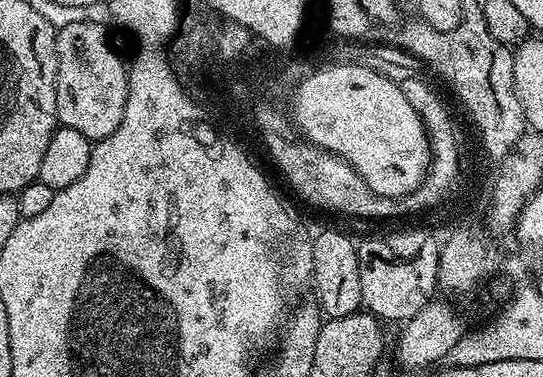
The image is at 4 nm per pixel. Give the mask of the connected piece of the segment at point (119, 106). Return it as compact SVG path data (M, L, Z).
M101 21L77 22L61 27L56 34L56 112L61 125L76 128L80 136L106 138L120 124L126 107L128 66L110 47L110 38Z

